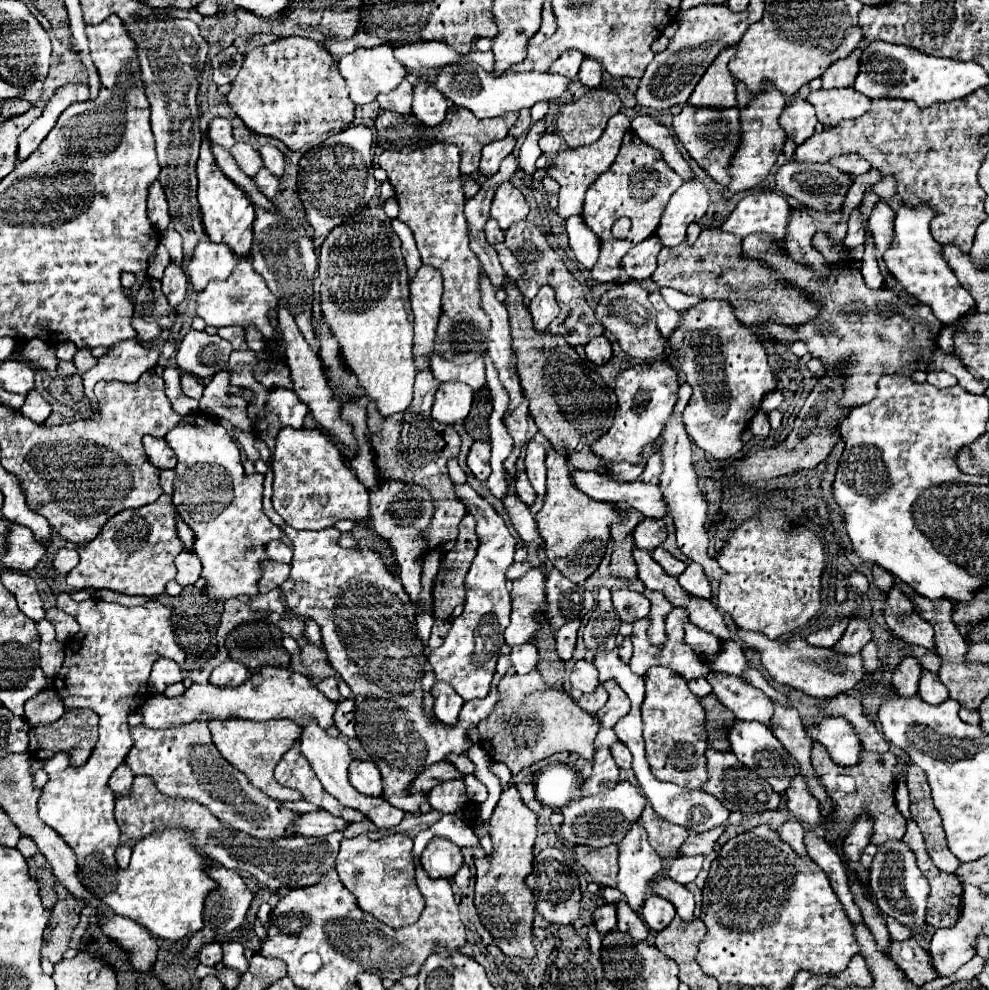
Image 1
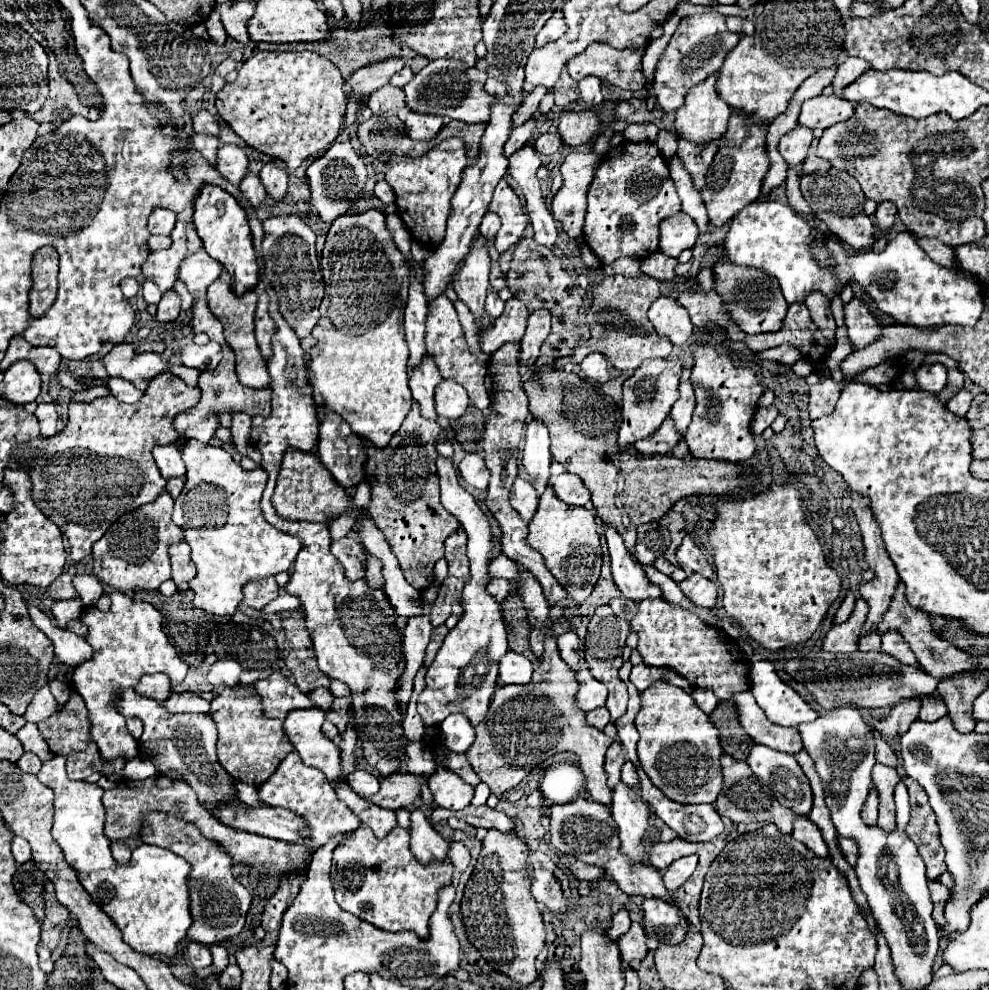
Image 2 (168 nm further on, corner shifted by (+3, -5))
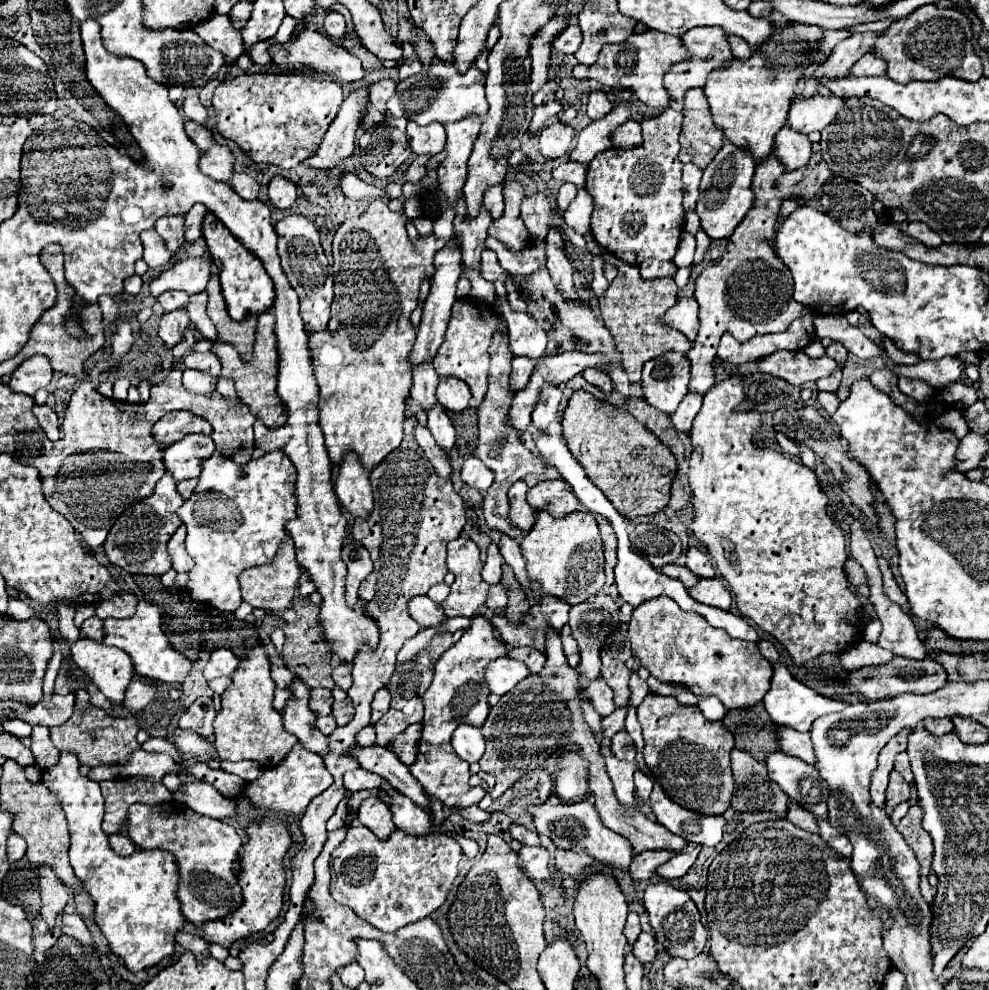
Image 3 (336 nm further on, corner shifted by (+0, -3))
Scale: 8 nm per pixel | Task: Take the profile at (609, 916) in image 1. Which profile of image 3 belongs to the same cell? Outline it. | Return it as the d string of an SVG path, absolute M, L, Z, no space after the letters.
M630 913L630 915L628 915L626 927L624 927L624 935L626 935L626 939L628 939L630 945L638 939L638 935L640 935L640 919L638 919L636 913Z

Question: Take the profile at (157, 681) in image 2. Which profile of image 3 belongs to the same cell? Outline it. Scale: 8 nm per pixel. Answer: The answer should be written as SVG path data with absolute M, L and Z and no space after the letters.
M132 681L126 691L126 697L122 701L122 707L132 713L138 713L154 699L154 693L156 693L154 685L142 683L142 681Z

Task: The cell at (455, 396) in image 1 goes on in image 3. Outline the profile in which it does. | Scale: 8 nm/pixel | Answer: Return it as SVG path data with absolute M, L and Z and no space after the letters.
M440 377L436 397L440 405L448 411L464 411L472 399L470 387L462 379L452 377Z

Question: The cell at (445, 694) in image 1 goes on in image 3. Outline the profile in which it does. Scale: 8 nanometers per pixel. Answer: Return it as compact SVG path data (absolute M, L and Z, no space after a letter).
M460 725L456 731L454 731L454 737L452 737L452 747L456 749L456 753L468 761L468 763L476 763L480 761L480 757L484 755L484 737L480 733L478 727L472 727L472 725Z

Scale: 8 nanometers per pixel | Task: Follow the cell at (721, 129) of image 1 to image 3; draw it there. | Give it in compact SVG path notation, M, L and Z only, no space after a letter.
M686 163L684 165L684 173L682 173L682 191L684 191L684 211L692 211L696 207L696 201L698 201L698 185L700 185L700 179L702 179L702 169L692 165L692 163Z

